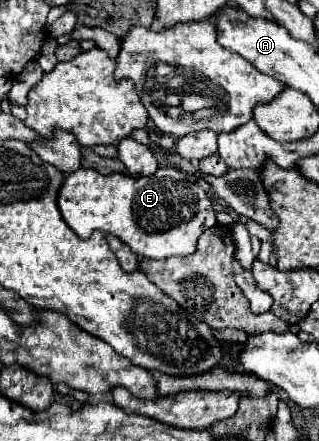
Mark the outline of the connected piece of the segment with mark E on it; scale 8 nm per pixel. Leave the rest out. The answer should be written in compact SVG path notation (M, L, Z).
M161 167L153 177L129 177L125 173L111 173L101 175L95 169L77 169L75 173L69 173L63 187L59 189L59 211L65 219L65 223L81 237L87 239L95 229L103 233L111 233L119 237L125 245L131 247L131 251L137 257L149 257L149 259L169 259L169 257L185 257L195 253L199 235L213 227L215 211L211 207L209 195L199 187L197 179L193 175L187 175L173 167Z

